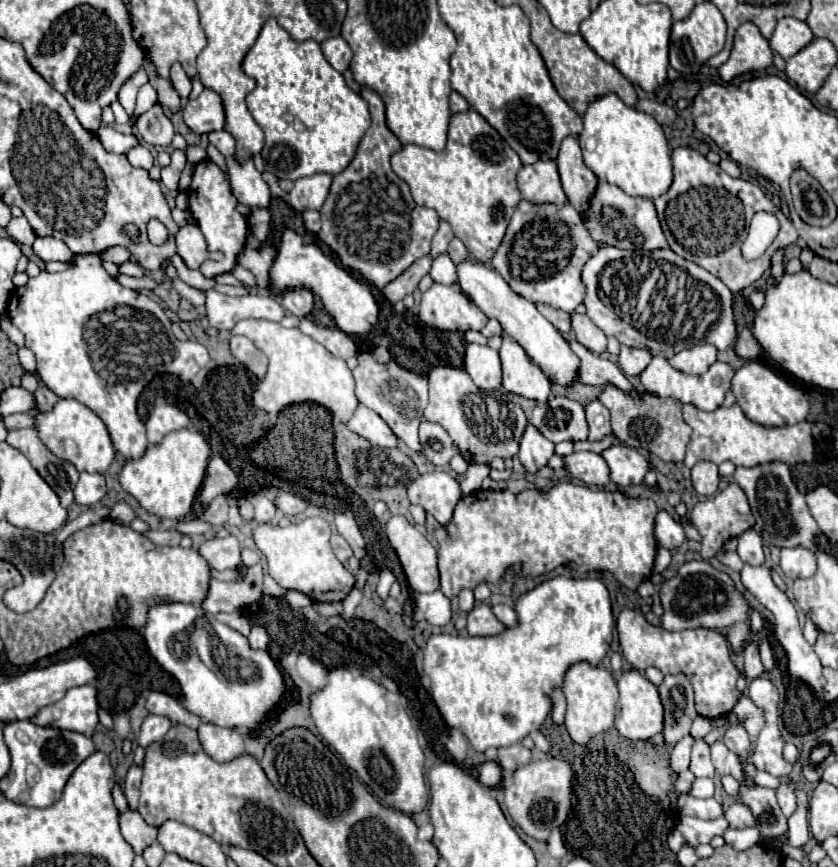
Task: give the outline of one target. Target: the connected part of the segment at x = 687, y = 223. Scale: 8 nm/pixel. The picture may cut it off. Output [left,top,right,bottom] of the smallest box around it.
[654,147,798,293]

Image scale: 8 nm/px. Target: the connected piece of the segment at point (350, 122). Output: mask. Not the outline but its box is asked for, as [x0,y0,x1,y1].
[242,17,370,179]

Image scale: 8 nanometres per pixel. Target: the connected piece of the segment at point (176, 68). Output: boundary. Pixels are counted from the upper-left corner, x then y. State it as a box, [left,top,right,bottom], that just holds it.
[170,63,192,97]

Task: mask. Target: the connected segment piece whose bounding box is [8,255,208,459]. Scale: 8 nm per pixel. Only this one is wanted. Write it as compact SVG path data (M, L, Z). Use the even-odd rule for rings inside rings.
M82 255L82 265L74 265L62 273L40 271L40 275L32 277L24 287L14 289L8 317L24 333L26 347L36 355L36 373L42 383L58 397L88 405L108 425L114 447L124 459L136 459L148 447L144 423L136 413L136 399L144 385L160 371L190 381L208 363L208 351L202 343L192 339L178 341L172 335L164 309L148 295L118 285L118 281L106 273L98 255Z

